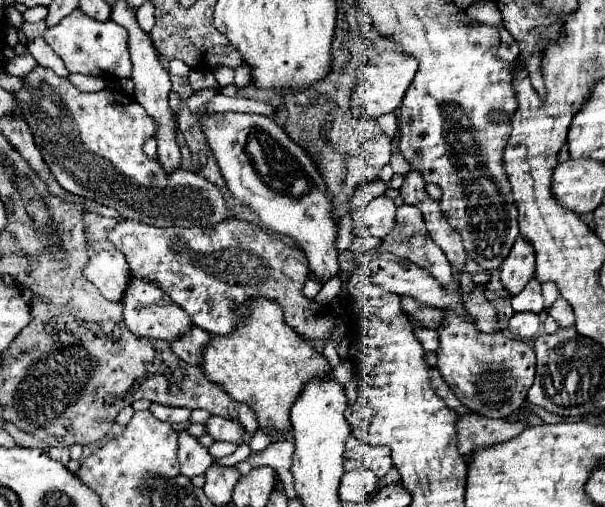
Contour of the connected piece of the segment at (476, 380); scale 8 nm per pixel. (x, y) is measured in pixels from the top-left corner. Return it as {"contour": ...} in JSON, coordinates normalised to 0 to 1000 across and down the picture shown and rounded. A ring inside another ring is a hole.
{"contour":[[[732,609],[732,641],[722,657],[722,728],[775,811],[812,826],[835,826],[861,807],[884,744],[884,692],[868,673],[845,665],[831,649],[798,657],[772,613],[759,621],[749,609]]]}

